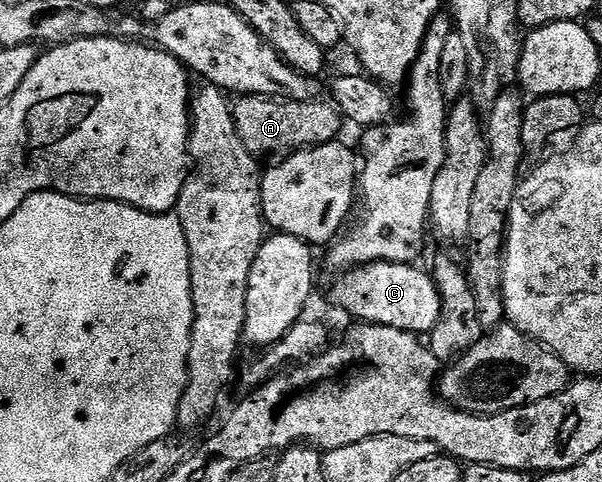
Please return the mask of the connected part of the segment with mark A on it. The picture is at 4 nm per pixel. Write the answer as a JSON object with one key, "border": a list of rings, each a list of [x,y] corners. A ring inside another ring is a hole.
{"border":[[[244,95],[239,98],[240,102],[232,105],[232,118],[234,119],[234,127],[238,127],[238,139],[242,139],[242,143],[246,147],[246,151],[253,155],[259,153],[280,153],[276,155],[287,155],[293,151],[301,149],[313,149],[315,145],[325,145],[331,141],[337,140],[340,134],[340,121],[342,122],[342,114],[335,104],[328,105],[321,99],[313,99],[311,101],[281,101],[279,99],[269,99],[266,97],[253,97]]]}

